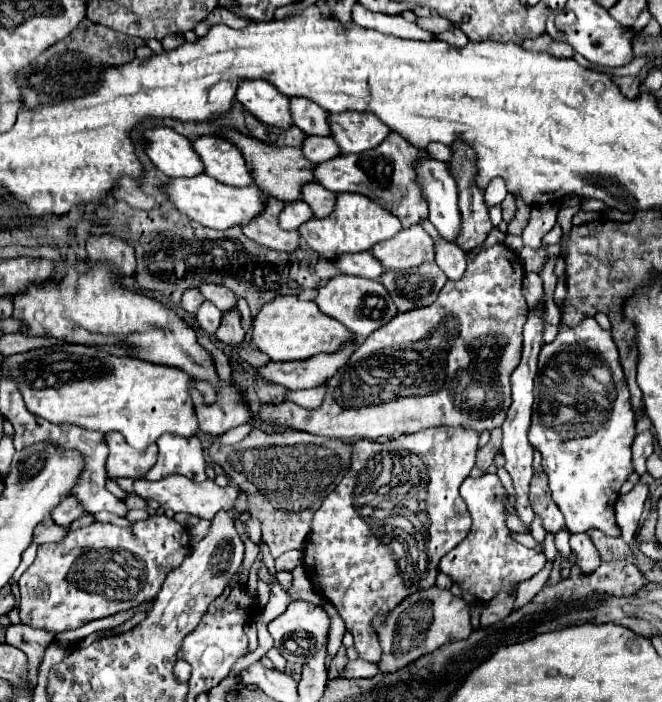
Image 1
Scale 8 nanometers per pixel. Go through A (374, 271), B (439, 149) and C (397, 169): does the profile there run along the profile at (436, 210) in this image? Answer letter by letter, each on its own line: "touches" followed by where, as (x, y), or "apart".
A: apart
B: touches (434, 157)
C: touches (419, 184)

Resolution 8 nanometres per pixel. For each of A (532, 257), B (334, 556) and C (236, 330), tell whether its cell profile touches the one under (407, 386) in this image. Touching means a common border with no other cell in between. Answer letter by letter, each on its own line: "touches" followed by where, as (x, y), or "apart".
A: touches (521, 263)
B: touches (454, 425)
C: apart

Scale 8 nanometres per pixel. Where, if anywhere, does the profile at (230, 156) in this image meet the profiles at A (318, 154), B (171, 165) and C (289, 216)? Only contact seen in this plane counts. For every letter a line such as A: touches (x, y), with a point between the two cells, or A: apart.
A: apart
B: touches (197, 154)
C: apart

